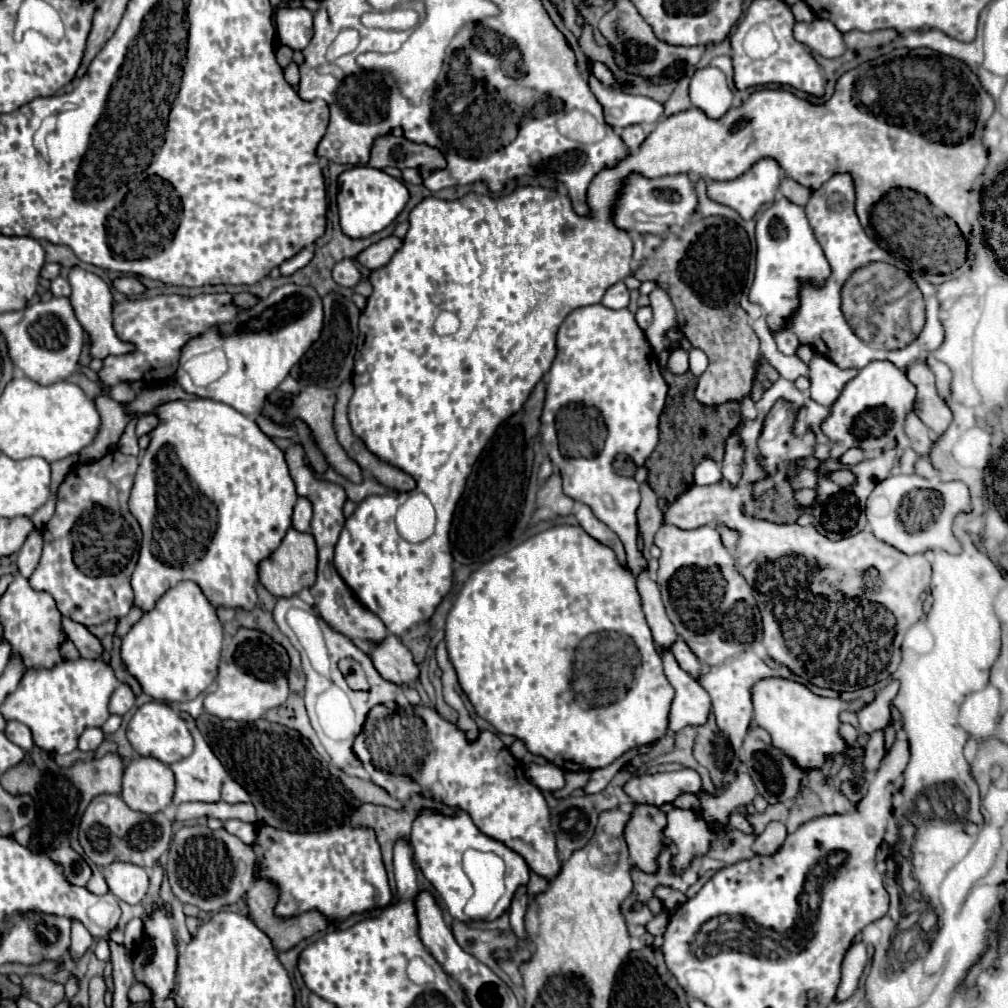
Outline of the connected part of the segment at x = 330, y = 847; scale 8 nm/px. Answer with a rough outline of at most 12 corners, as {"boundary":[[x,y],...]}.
{"boundary":[[258,822],[276,916],[338,924],[394,900],[372,828]]}

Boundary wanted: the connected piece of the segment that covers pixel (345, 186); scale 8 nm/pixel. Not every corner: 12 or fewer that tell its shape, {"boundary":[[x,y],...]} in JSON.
{"boundary":[[370,166],[338,176],[350,238],[384,230],[408,202],[400,180]]}

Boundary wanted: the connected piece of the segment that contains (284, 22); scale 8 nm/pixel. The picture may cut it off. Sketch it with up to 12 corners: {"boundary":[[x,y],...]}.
{"boundary":[[280,8],[280,44],[304,50],[312,40],[312,12]]}

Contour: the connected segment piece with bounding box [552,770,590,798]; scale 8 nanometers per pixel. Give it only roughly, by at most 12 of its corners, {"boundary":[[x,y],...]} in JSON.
{"boundary":[[566,772],[566,786],[552,792],[554,798],[566,798],[576,788],[584,788],[590,772]]}

